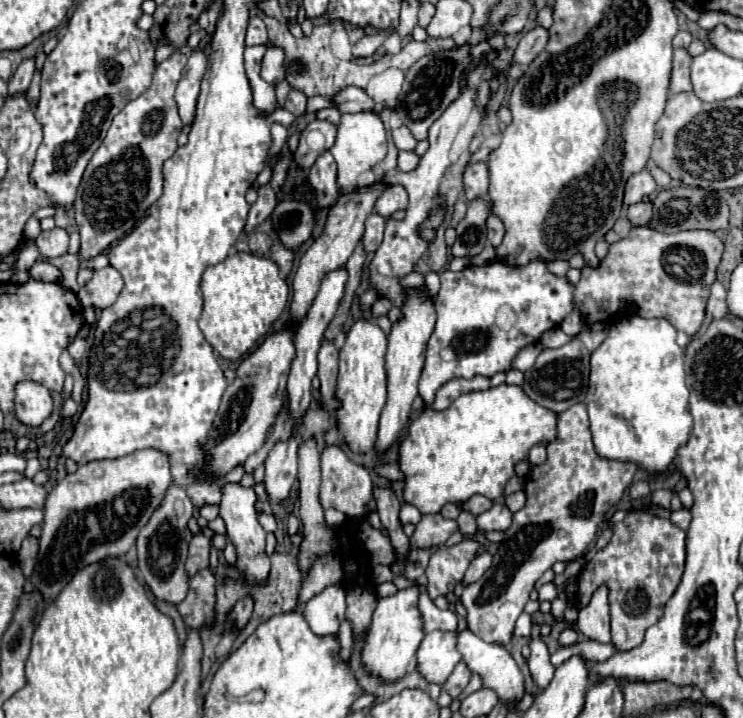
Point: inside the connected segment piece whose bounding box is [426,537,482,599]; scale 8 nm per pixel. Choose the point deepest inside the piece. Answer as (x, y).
(447, 566)

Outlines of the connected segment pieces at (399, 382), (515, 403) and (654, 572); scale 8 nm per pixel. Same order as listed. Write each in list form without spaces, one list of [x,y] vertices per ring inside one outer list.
[[[426,287],[406,289],[402,303],[402,317],[396,323],[392,323],[392,331],[388,337],[388,355],[386,355],[388,401],[382,411],[380,427],[378,427],[378,441],[376,441],[378,451],[386,451],[408,425],[412,401],[418,395],[418,377],[424,367],[426,343],[432,335],[434,325],[436,325],[436,309],[434,309],[434,297],[428,293],[428,289]]]
[[[498,385],[486,391],[464,393],[444,411],[424,409],[410,425],[398,449],[398,465],[404,473],[404,501],[418,507],[420,513],[440,513],[446,503],[464,503],[480,493],[488,499],[500,499],[504,485],[514,475],[514,465],[528,457],[534,443],[548,443],[556,435],[556,413],[536,405],[518,385]]]
[[[648,511],[642,513],[628,513],[624,521],[614,525],[614,535],[610,543],[600,549],[592,561],[582,569],[578,575],[578,585],[580,585],[580,607],[586,605],[594,593],[596,587],[608,585],[610,589],[610,619],[612,619],[612,643],[620,651],[630,651],[638,647],[644,641],[644,633],[648,627],[652,627],[662,615],[664,615],[664,605],[668,599],[674,595],[676,587],[680,585],[682,573],[684,573],[684,563],[686,563],[686,531],[676,527],[670,519],[652,515]]]

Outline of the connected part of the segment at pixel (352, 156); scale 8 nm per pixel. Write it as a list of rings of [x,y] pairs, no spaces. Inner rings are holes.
[[[360,111],[360,113],[344,113],[342,123],[338,127],[336,143],[332,145],[330,153],[338,165],[338,187],[342,193],[352,193],[358,189],[358,177],[364,171],[370,171],[376,163],[386,157],[386,131],[380,117],[374,111]]]

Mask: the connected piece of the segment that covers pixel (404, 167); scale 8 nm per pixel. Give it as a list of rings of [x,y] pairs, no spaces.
[[[400,151],[400,155],[398,155],[400,171],[412,171],[412,169],[416,169],[418,163],[420,163],[420,155],[416,155],[414,151]]]

